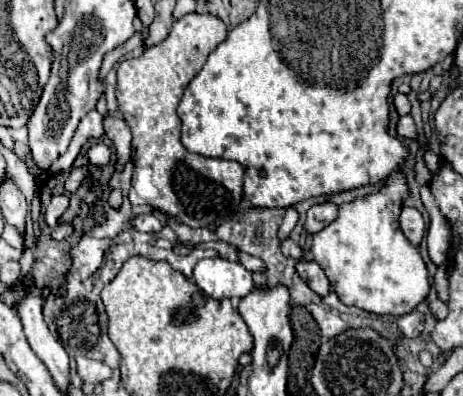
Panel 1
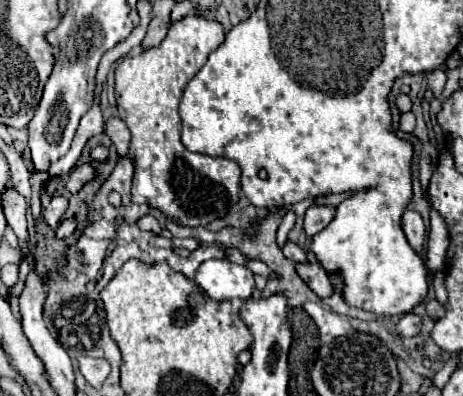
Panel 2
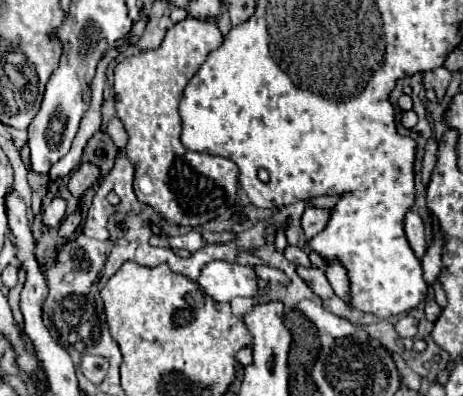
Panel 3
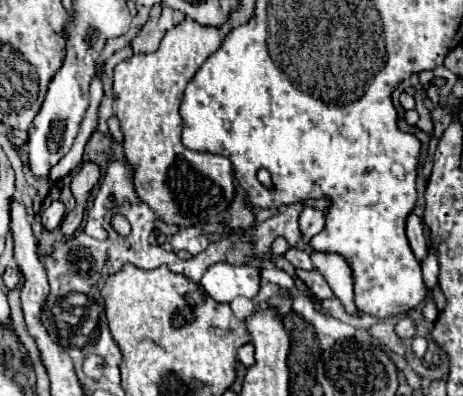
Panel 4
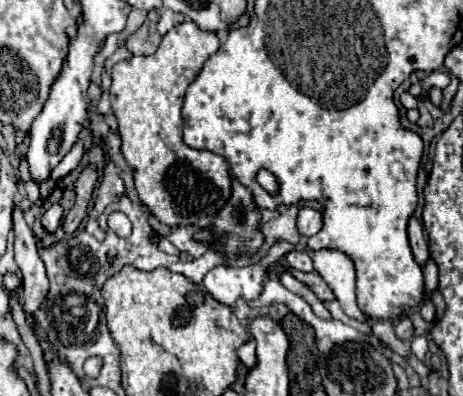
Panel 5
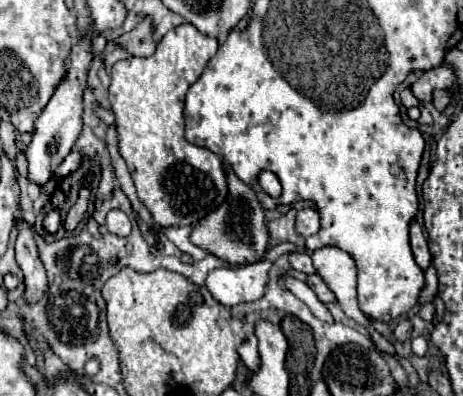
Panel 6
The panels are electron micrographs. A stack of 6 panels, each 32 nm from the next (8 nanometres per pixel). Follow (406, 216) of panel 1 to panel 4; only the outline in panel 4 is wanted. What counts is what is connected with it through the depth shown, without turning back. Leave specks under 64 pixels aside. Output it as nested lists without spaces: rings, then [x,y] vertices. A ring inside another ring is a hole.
[[[416,214],[408,216],[406,232],[408,232],[408,240],[410,240],[410,246],[412,246],[412,252],[414,252],[416,260],[422,262],[428,256],[428,242],[424,238],[424,226],[422,226],[422,222]]]

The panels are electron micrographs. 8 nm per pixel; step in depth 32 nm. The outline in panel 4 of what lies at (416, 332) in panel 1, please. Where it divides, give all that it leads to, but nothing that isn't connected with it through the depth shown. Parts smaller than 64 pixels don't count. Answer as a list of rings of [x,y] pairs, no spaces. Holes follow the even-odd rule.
[[[404,316],[404,318],[398,320],[398,324],[396,324],[396,334],[398,334],[400,338],[412,338],[414,332],[416,332],[414,322],[412,322],[408,316]]]

